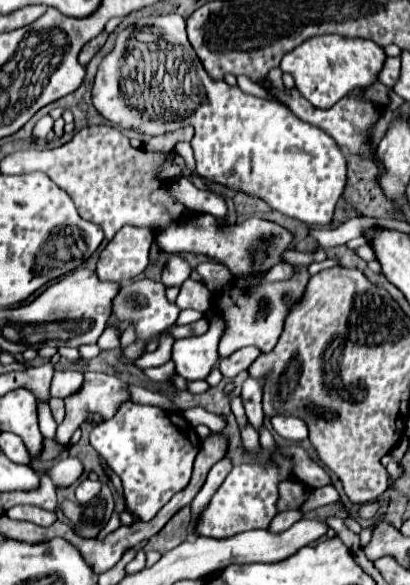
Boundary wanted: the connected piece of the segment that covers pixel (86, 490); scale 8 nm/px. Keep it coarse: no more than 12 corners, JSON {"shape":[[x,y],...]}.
{"shape":[[80,479],[76,485],[78,503],[88,503],[100,491],[100,481]]}

